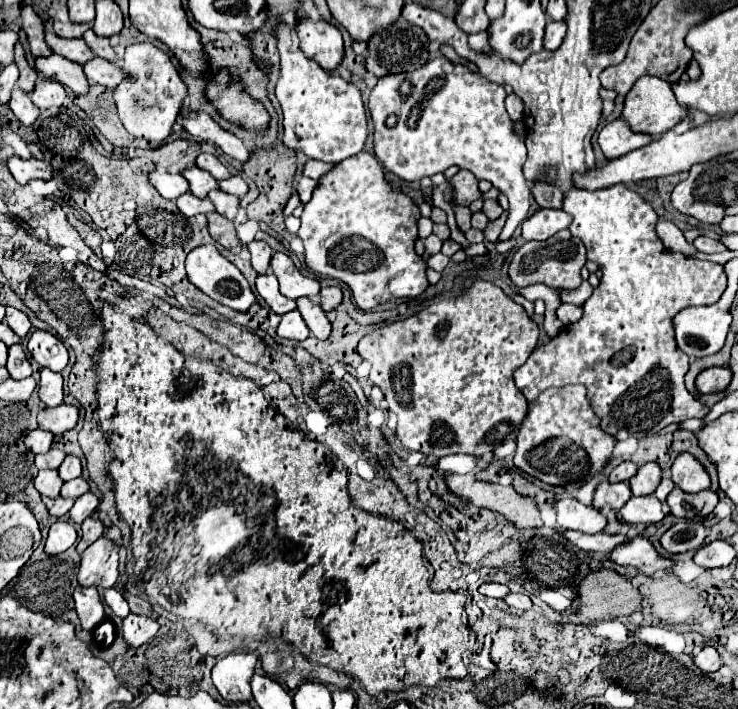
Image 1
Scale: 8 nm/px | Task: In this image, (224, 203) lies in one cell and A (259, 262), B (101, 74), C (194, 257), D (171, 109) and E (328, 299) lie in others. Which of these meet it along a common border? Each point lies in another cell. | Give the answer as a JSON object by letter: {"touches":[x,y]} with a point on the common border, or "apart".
{"A":"apart","B":"apart","C":"apart","D":"apart","E":"apart"}

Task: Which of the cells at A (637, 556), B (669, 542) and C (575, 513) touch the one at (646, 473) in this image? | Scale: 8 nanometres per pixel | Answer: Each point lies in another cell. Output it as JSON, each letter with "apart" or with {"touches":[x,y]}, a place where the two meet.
{"A":"apart","B":"apart","C":"apart"}

